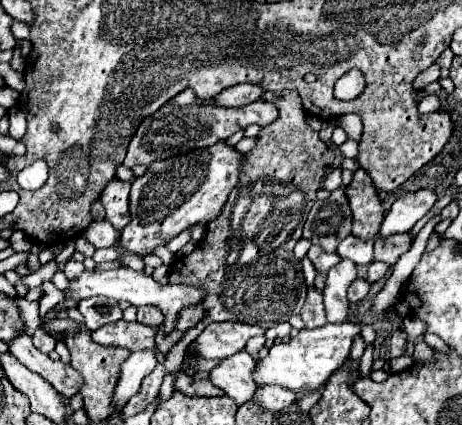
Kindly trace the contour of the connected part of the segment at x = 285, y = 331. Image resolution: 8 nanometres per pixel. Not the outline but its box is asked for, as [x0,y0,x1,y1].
[266,323,292,341]

